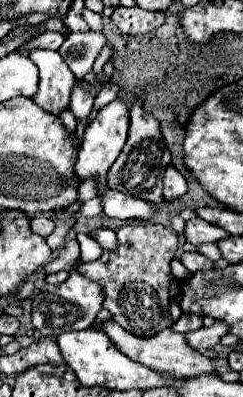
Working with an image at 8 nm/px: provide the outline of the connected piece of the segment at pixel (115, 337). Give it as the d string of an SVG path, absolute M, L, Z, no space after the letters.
M114 319L104 321L100 325L92 325L92 329L102 329L110 337L110 341L118 347L118 351L122 351L130 359L134 359L134 361L138 361L138 363L142 363L158 373L168 371L168 373L174 373L174 377L194 377L196 373L210 373L210 369L216 371L216 367L212 365L212 361L208 357L200 355L190 345L186 345L184 333L174 333L170 327L166 327L162 333L156 333L154 337L138 337L134 333L128 333Z

